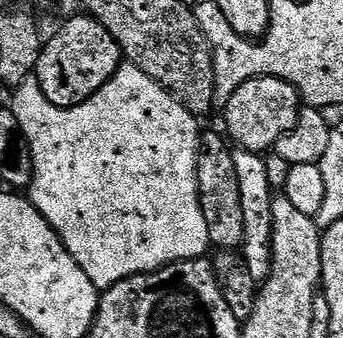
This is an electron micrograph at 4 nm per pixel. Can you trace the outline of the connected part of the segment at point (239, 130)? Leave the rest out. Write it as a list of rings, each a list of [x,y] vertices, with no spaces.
[[[275,77],[248,79],[244,83],[240,83],[240,87],[236,87],[236,91],[224,106],[227,129],[225,132],[237,148],[265,154],[267,151],[273,150],[280,135],[284,135],[288,131],[292,131],[292,127],[296,127],[299,112],[298,89],[292,83]]]

